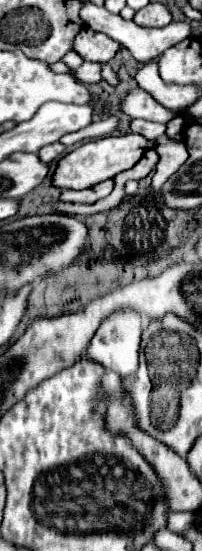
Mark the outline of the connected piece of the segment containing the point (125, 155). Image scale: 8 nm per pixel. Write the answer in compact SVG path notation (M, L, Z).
M124 134L124 136L106 136L94 142L86 142L80 148L76 148L74 152L66 154L60 162L58 168L54 172L54 186L64 190L64 188L74 188L74 190L82 190L82 188L90 188L102 180L114 178L116 174L130 170L140 156L144 156L144 152L148 148L154 148L156 142L154 140L146 140L142 134Z

